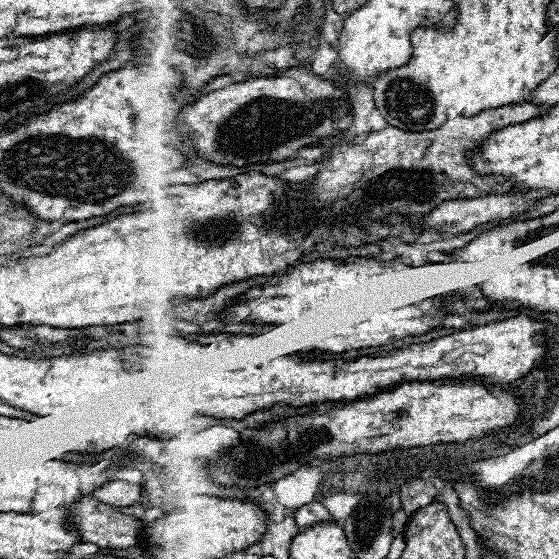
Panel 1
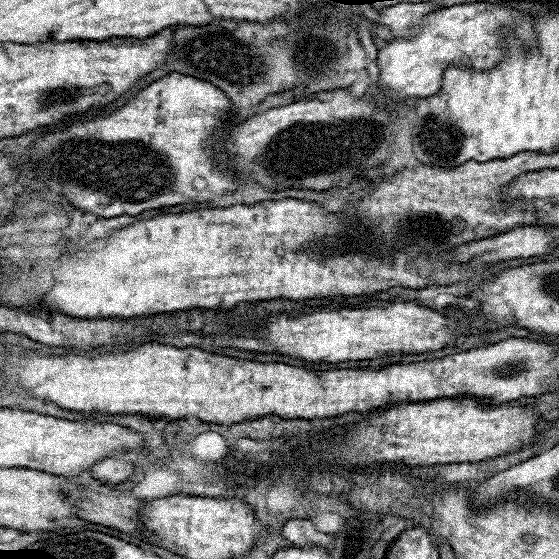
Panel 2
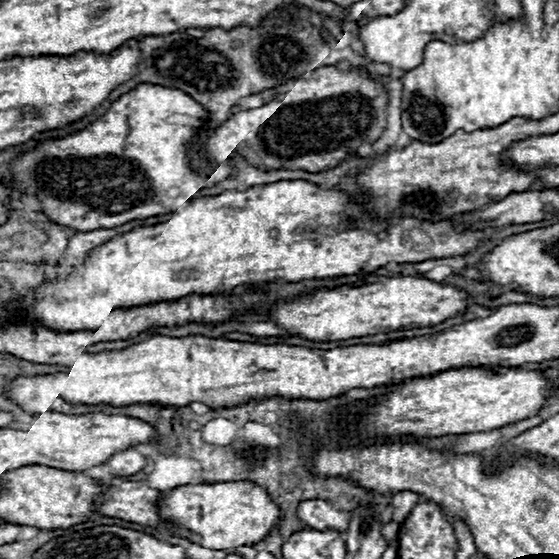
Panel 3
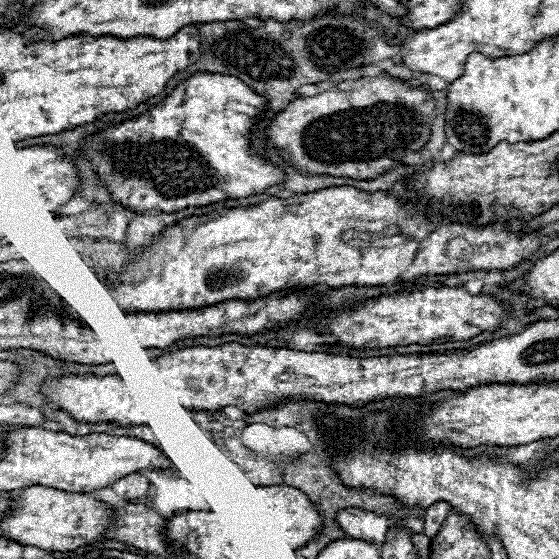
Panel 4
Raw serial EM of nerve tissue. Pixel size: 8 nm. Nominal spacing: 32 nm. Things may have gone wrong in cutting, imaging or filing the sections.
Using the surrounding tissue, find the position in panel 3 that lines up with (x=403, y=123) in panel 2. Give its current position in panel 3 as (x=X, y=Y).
(x=390, y=97)

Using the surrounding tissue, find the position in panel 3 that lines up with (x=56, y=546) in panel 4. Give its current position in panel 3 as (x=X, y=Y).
(x=55, y=524)

